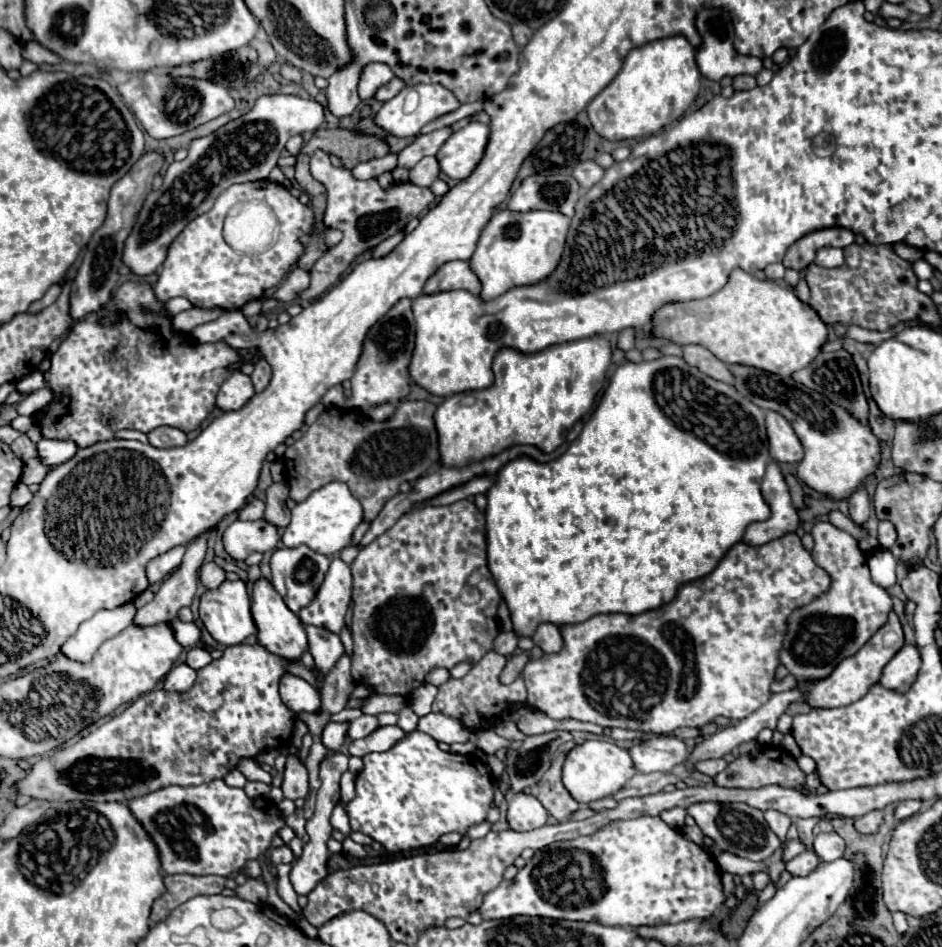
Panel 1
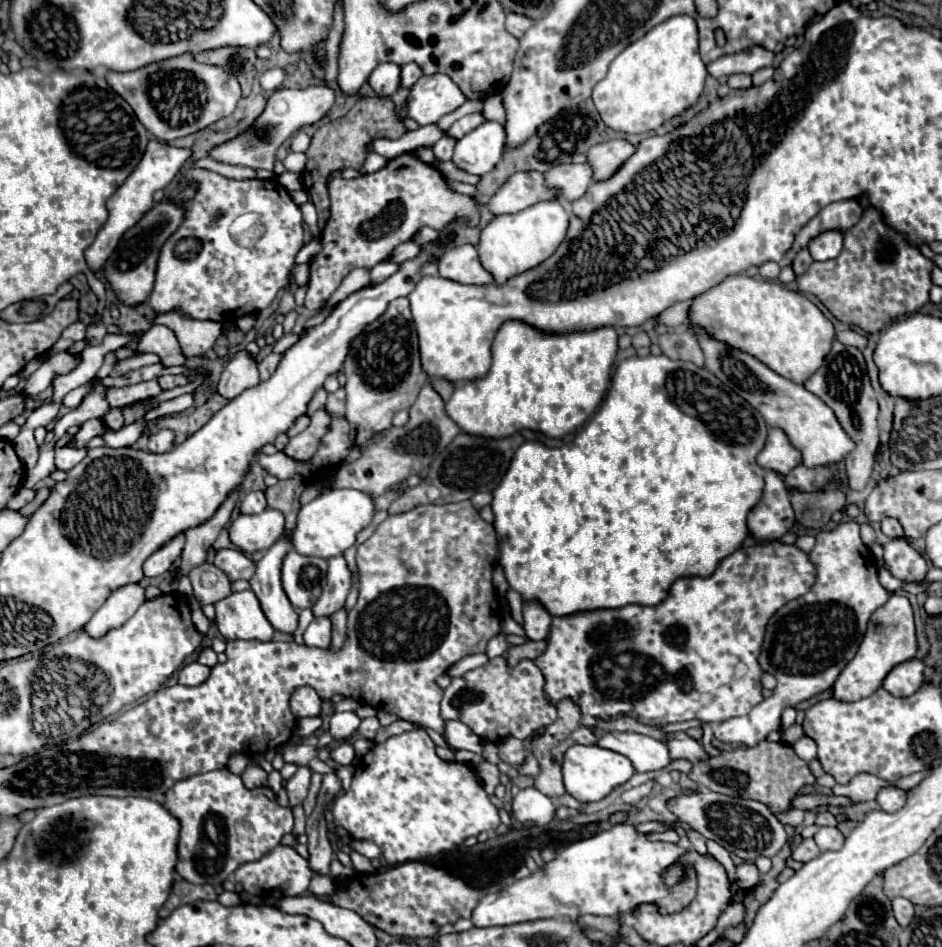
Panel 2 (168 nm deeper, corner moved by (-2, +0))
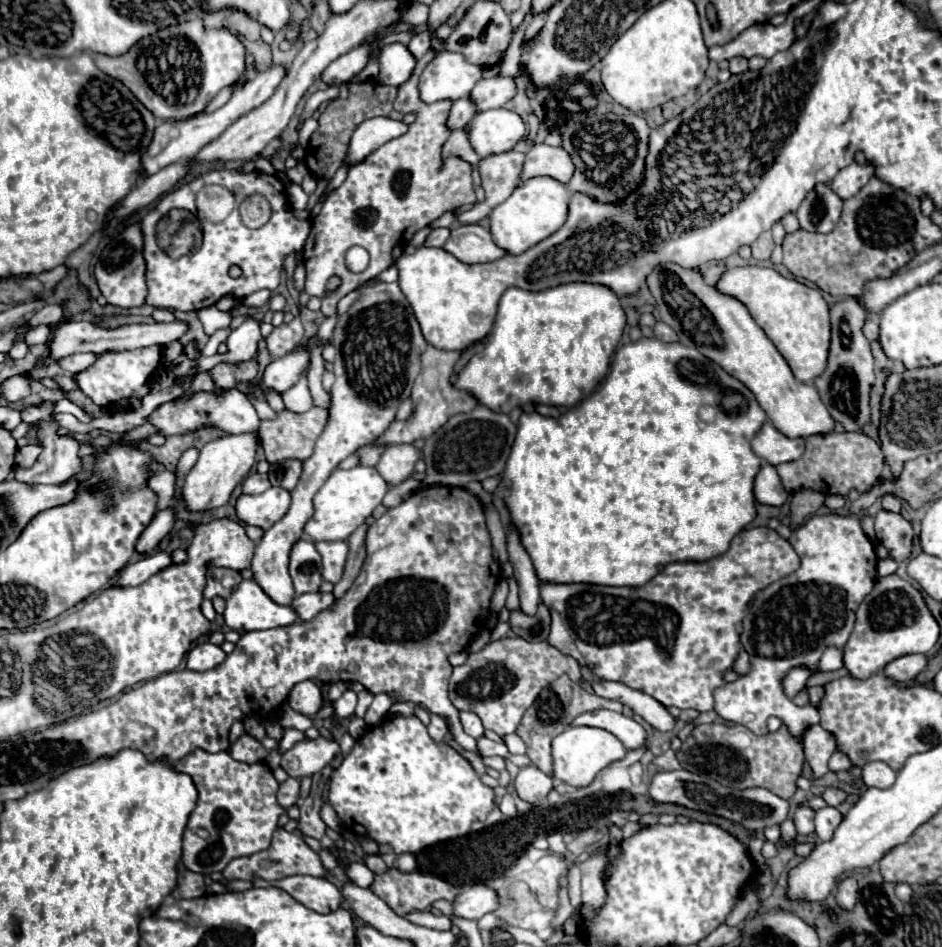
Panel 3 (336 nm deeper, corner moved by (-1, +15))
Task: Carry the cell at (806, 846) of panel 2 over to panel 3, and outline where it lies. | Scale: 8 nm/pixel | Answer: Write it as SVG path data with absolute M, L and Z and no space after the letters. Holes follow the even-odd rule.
M808 806L798 808L794 814L794 824L796 824L798 834L802 834L802 836L812 834L814 832L814 810L810 810Z

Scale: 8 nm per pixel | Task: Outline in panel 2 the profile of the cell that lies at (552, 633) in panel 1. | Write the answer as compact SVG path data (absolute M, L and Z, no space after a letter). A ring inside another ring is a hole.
M539 601L523 603L523 629L527 639L533 639L533 641L547 639L549 625L551 625L551 615Z

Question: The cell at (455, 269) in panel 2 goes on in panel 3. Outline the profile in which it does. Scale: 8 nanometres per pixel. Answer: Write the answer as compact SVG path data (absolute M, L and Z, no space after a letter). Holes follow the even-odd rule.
M464 224L460 228L454 228L444 244L444 250L464 264L494 262L506 254L492 242L490 232L480 224Z

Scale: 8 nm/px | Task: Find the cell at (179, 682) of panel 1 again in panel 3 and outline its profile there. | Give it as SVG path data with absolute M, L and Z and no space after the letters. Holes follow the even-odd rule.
M204 642L204 644L194 646L188 652L188 656L186 656L186 668L194 670L194 672L206 672L206 670L212 670L218 664L222 664L224 658L226 658L226 654L222 652L220 646Z

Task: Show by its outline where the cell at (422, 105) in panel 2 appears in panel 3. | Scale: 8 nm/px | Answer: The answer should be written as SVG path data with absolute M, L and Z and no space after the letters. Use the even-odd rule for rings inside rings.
M442 50L424 68L418 80L420 100L432 104L440 100L466 98L480 78L482 70L478 66L468 64L460 54Z

